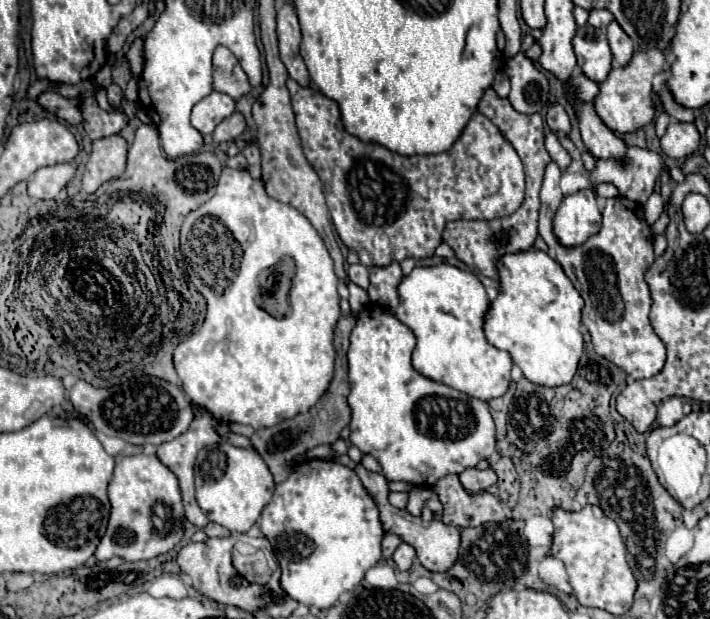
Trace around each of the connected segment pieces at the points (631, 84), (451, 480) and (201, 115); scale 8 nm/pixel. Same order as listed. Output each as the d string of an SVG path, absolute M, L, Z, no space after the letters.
M650 49L636 53L628 67L614 67L604 83L600 83L600 95L594 99L596 113L608 125L608 129L626 135L654 121L656 107L652 99L652 79L656 73L664 71L664 53L660 49Z
M458 475L442 477L432 491L444 505L442 521L454 527L478 527L488 522L500 523L506 519L506 511L502 501L496 495L486 491L482 493L468 493L462 485Z
M212 91L208 97L204 97L200 103L194 105L192 109L192 125L202 133L202 135L212 135L214 127L230 117L236 109L236 101L220 91Z

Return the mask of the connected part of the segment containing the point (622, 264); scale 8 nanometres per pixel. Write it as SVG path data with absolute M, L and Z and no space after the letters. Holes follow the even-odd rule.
M550 161L544 173L542 189L540 189L538 229L550 249L550 257L554 257L562 265L564 273L574 283L576 291L586 301L582 311L582 323L588 327L592 335L594 351L600 357L616 363L632 379L654 377L662 371L666 363L666 345L656 335L648 319L652 295L644 275L656 257L652 249L654 237L652 237L650 225L644 219L644 209L642 205L632 203L622 195L606 199L600 232L592 235L592 239L588 239L586 245L582 247L562 247L552 233L554 213L564 197L558 187L560 175L562 171L558 163ZM636 303L642 303L642 305L636 305Z

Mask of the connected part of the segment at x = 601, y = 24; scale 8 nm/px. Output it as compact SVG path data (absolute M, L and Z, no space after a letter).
M600 9L600 11L592 11L592 13L590 13L588 25L592 25L592 27L598 27L598 29L606 31L606 27L610 25L610 21L614 21L614 15L612 15L610 11Z

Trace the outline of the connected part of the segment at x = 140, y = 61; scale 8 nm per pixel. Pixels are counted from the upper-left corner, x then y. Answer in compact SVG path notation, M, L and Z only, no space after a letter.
M136 39L130 49L124 53L124 59L128 61L128 67L132 71L134 77L140 77L142 75L142 69L144 69L144 41L142 39Z

